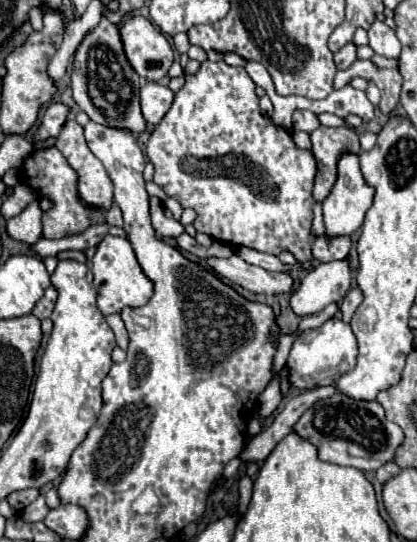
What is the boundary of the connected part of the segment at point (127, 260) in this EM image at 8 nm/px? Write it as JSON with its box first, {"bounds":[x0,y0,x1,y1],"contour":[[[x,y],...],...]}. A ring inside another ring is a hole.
{"bounds":[91,235,153,315],"contour":[[[107,235],[99,243],[97,253],[91,259],[91,271],[95,275],[93,285],[97,289],[97,307],[103,315],[121,313],[123,307],[143,307],[153,295],[153,281],[141,271],[131,243],[123,237]]]}

